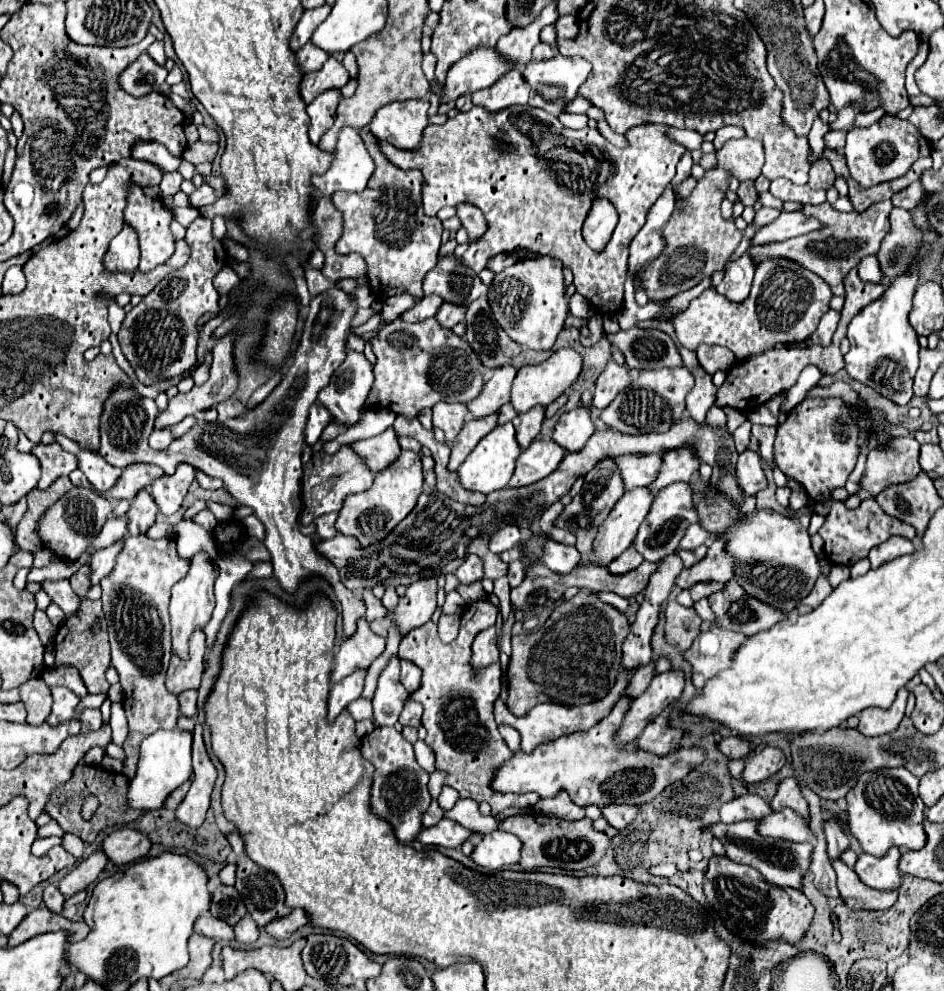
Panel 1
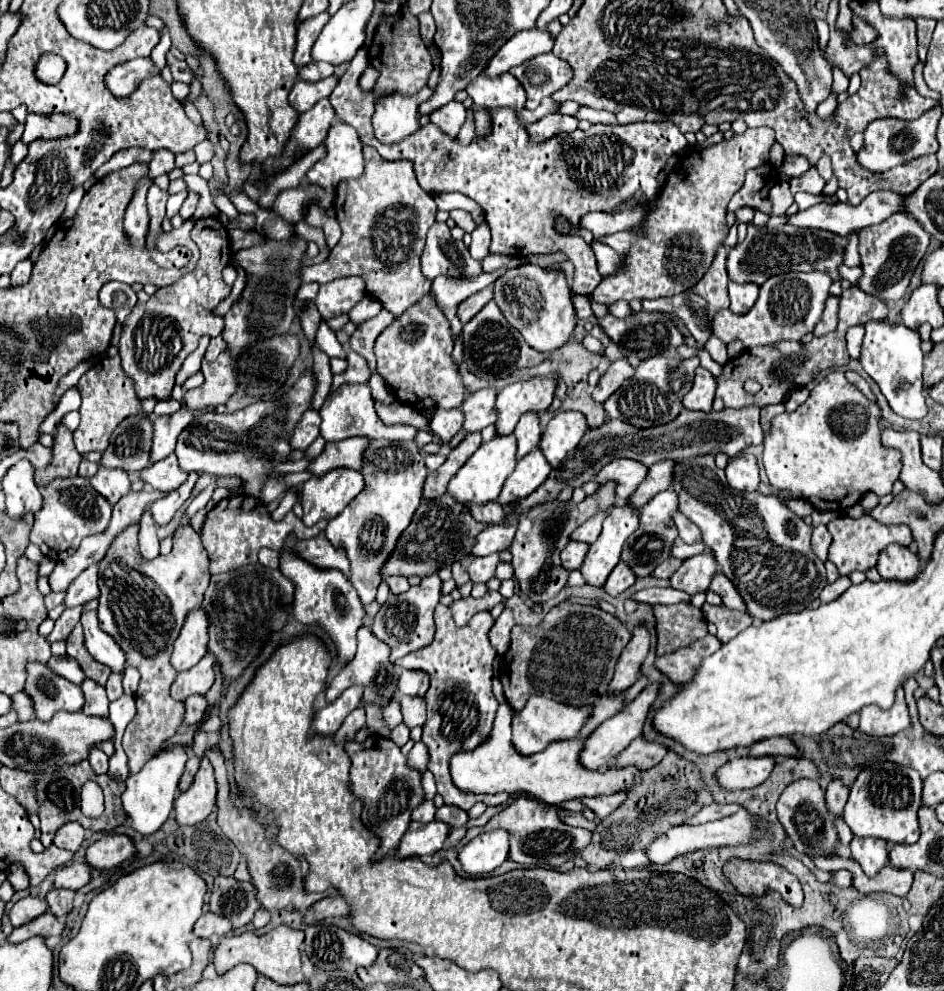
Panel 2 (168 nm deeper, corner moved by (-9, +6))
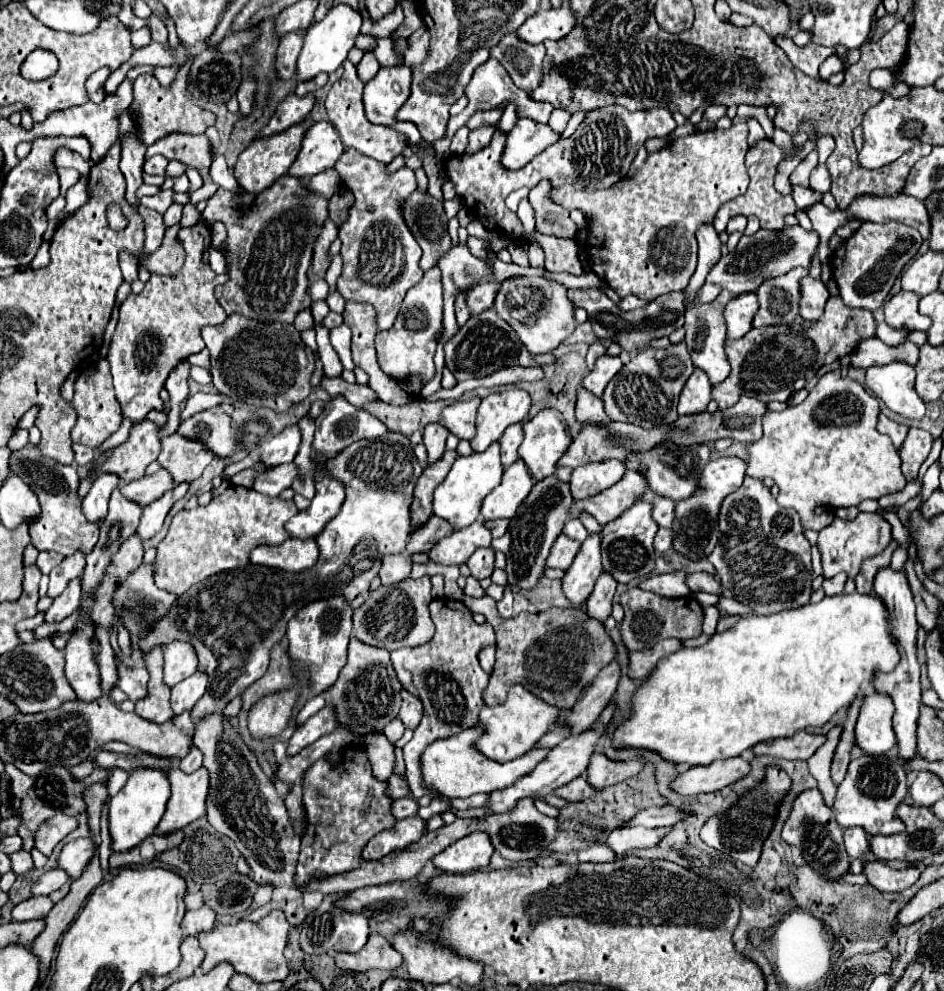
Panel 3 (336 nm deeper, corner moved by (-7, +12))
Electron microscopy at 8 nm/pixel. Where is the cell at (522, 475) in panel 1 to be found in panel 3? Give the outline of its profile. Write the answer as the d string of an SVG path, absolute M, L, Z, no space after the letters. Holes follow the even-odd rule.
M516 460L512 466L508 466L504 470L500 486L494 488L494 492L484 500L480 508L484 522L498 520L498 518L512 518L518 506L530 494L532 484L534 484L534 478L530 476L522 460Z

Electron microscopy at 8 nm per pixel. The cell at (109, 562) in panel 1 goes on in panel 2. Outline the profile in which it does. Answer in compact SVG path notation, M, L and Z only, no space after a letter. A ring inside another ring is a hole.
M98 564L88 566L86 572L82 572L66 590L66 598L64 604L68 608L74 606L82 606L86 602L90 602L92 598L98 598Z

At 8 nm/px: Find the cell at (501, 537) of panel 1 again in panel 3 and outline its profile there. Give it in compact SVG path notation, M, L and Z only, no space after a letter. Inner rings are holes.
M476 520L476 524L470 524L464 530L456 530L450 536L446 536L444 540L440 540L438 544L434 544L434 548L428 552L430 562L434 564L444 564L444 566L460 566L464 564L472 552L480 546L490 546L492 542L492 534L490 530Z

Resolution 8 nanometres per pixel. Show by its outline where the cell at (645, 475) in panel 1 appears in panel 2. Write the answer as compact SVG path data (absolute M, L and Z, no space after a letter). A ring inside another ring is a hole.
M616 458L596 474L596 480L618 482L618 488L616 488L618 498L628 498L642 484L646 474L648 474L648 466L644 466L642 462L634 462L630 458Z

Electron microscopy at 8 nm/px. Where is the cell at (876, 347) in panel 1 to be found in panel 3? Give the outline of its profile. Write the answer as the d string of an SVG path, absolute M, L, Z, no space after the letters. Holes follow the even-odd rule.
M892 362L866 370L868 388L896 414L920 420L926 412L924 402L914 390L914 368L904 362Z

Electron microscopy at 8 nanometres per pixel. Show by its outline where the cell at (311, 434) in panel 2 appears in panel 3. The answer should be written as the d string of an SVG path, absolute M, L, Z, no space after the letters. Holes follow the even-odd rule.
M298 426L284 428L280 434L262 440L260 444L260 462L266 468L276 468L280 464L288 464L294 460L300 444L300 430Z

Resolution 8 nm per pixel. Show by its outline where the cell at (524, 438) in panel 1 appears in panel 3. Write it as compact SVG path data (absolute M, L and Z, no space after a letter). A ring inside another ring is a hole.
M512 424L510 428L506 428L506 432L502 434L500 442L500 454L502 454L502 464L504 468L508 468L512 462L516 462L518 458L518 446L522 442L522 424Z

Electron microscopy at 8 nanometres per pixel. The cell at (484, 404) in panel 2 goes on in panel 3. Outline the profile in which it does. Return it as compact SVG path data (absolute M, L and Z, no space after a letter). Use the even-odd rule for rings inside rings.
M474 398L474 400L468 400L468 402L456 402L456 404L450 404L442 410L442 416L440 416L440 424L444 424L444 428L454 434L456 438L460 440L468 440L474 436L476 432L476 426L474 426L474 420L476 420L476 410L480 406L480 398Z

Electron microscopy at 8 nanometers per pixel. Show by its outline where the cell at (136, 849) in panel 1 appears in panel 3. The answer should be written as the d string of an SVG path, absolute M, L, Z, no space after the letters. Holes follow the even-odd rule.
M90 838L72 840L62 848L58 856L58 868L68 872L68 876L76 880L84 872L86 864L92 860L92 854L94 854L94 844Z

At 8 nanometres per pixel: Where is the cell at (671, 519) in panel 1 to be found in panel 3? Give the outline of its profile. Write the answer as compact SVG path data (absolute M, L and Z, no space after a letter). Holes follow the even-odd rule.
M638 500L632 504L626 512L622 512L616 520L608 522L602 528L602 568L604 572L612 574L620 584L628 584L632 580L638 580L640 576L648 576L654 570L654 534L658 530L658 524L652 520L652 506L648 502Z

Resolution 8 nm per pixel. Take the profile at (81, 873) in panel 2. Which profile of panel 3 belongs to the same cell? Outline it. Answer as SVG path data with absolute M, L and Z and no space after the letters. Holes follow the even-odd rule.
M60 868L44 872L34 884L32 884L32 896L50 896L54 890L58 890L64 882L68 882L66 872Z

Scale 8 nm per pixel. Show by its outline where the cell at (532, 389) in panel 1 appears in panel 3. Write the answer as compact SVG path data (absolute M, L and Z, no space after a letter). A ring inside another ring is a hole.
M520 388L490 394L480 402L476 416L476 436L470 440L472 452L484 452L510 424L522 422L530 410L530 396Z

